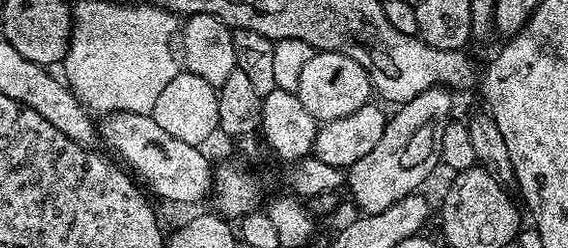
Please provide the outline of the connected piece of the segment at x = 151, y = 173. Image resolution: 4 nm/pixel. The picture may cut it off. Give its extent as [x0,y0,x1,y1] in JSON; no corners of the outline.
[97,111,213,203]

